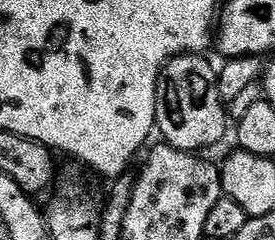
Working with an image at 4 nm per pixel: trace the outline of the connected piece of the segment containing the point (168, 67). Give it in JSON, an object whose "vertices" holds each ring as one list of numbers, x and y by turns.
{"vertices":[[182,53,180,57,173,57,161,69,161,77,157,81,157,123,158,134,162,133,162,140,177,150,185,152,200,152,205,147,217,144,225,135,226,102,221,100,217,86,218,70,213,69,204,56,195,53]]}

